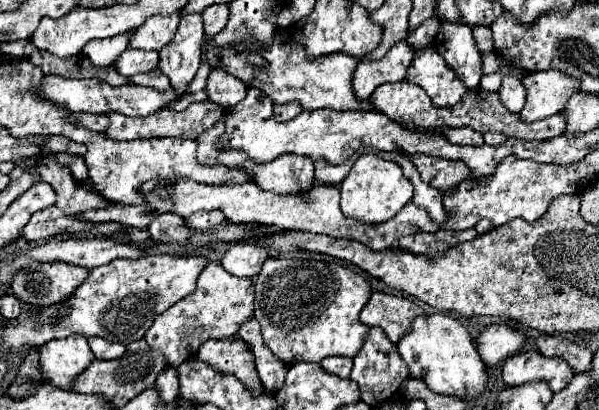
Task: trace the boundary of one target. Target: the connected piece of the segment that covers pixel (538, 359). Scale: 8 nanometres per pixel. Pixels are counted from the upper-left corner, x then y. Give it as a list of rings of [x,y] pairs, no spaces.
[[[531,350],[509,356],[503,362],[501,376],[507,386],[519,386],[531,380],[545,378],[553,392],[559,392],[561,388],[565,388],[567,382],[571,382],[573,378],[567,362],[559,358],[547,358],[541,352],[531,352]]]

